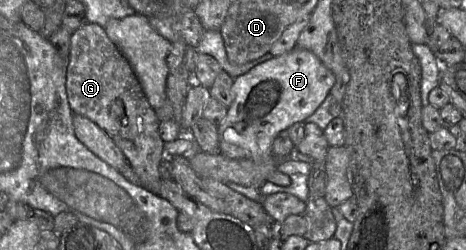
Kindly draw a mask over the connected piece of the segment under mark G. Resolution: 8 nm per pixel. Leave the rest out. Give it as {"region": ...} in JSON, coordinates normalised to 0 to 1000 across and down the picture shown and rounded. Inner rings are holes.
{"region":[[[182,92],[155,136],[142,360],[157,452],[189,472],[225,524],[288,672],[303,732],[300,748],[337,776],[348,720],[341,660],[350,636],[354,576],[343,544],[345,488],[279,256],[215,100]],[[249,396],[266,412],[264,472],[240,468],[236,456],[238,416]]]}

